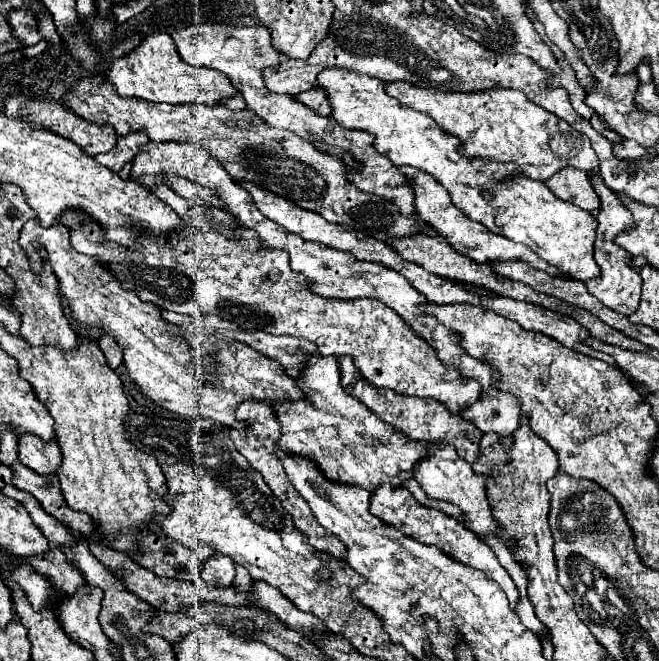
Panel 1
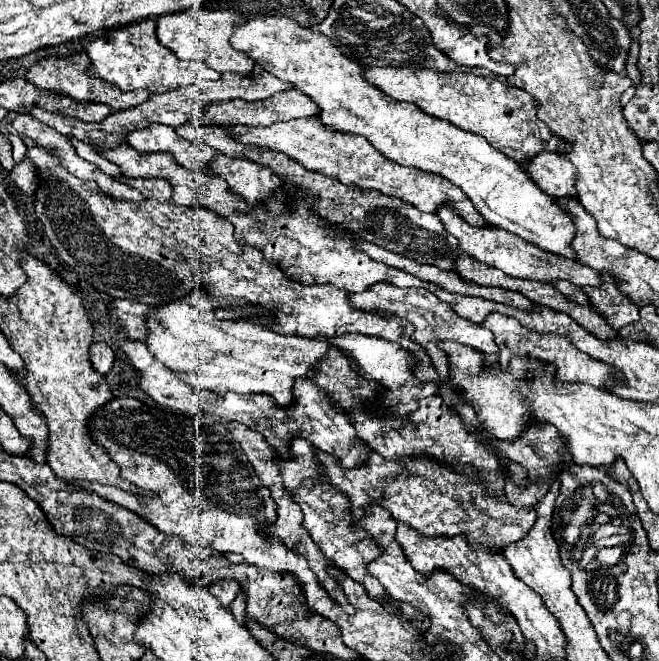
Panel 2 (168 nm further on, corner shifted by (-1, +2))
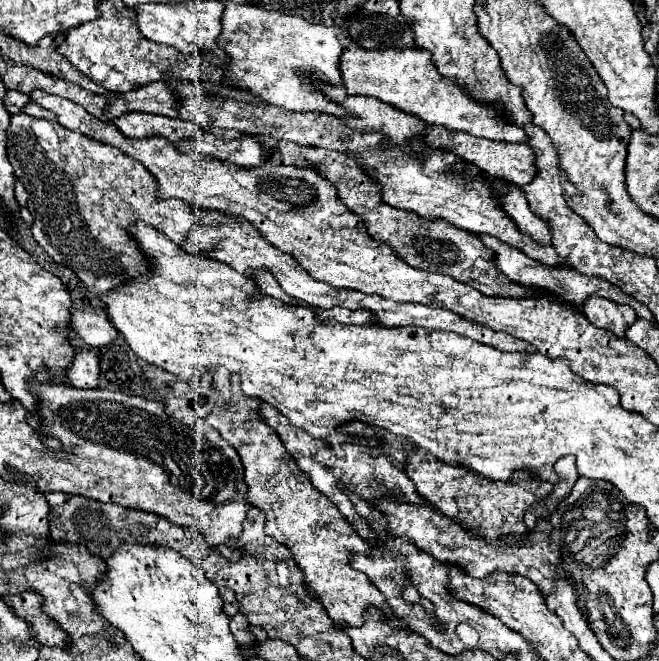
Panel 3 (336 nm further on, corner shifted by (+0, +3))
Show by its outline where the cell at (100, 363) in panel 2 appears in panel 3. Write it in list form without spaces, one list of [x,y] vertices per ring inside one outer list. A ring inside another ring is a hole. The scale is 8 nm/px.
[[[80,350],[68,370],[68,380],[74,388],[96,388],[100,376],[100,356],[94,350]]]

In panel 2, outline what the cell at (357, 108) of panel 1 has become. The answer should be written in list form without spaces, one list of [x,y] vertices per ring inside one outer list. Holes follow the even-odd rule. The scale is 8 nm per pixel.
[[[283,15],[249,19],[233,31],[231,45],[259,63],[267,73],[273,73],[281,81],[289,81],[295,89],[313,99],[321,109],[321,121],[325,125],[365,137],[381,155],[399,165],[417,167],[449,179],[471,199],[487,223],[505,229],[539,249],[573,259],[573,249],[569,245],[575,233],[573,219],[559,209],[551,197],[575,195],[573,177],[577,171],[559,153],[537,153],[521,163],[523,171],[517,161],[501,155],[483,137],[437,121],[435,117],[421,113],[413,103],[399,103],[385,97],[385,93],[377,91],[361,77],[363,67],[345,57],[329,37],[315,29],[301,27],[297,21]]]

